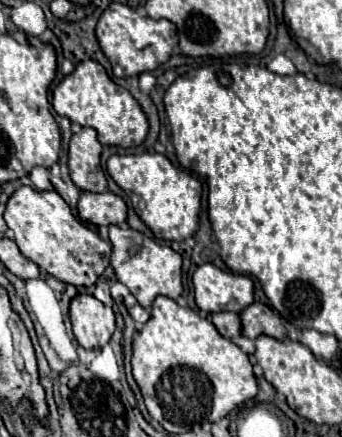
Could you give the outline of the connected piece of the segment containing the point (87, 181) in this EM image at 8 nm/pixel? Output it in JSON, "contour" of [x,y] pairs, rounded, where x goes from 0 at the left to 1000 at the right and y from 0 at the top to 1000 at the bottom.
{"contour":[[[237,295],[213,309],[202,327],[202,396],[237,437],[313,437],[313,405],[295,387],[295,327],[272,295]]]}

